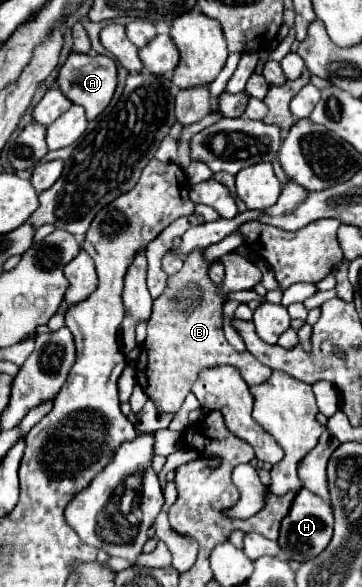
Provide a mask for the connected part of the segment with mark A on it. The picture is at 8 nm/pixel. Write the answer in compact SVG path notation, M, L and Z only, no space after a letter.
M70 53L66 63L60 67L60 73L56 77L56 85L72 103L82 105L86 109L86 119L92 121L108 107L108 103L114 95L114 89L116 89L116 63L110 57L98 55L98 53L90 53L90 55Z

